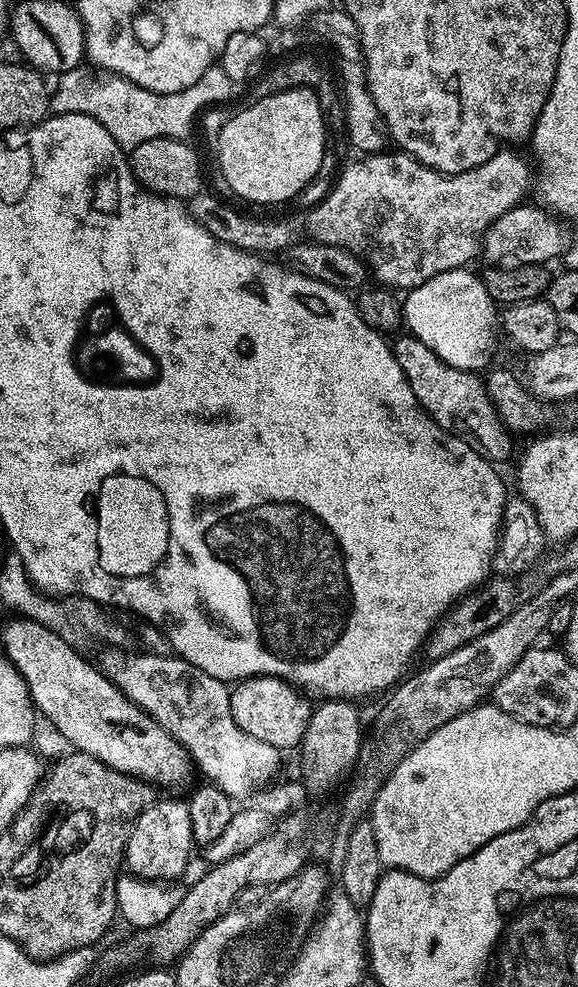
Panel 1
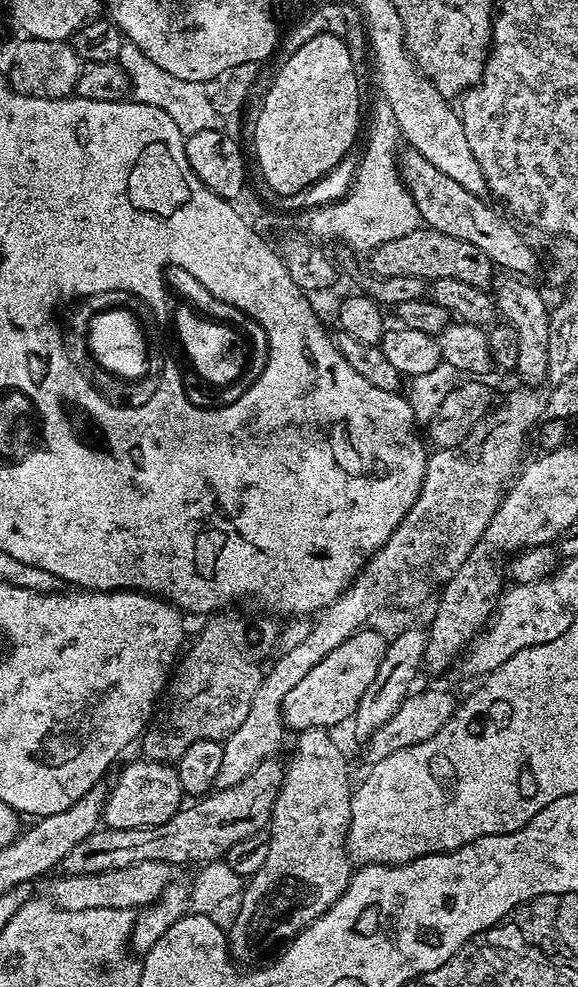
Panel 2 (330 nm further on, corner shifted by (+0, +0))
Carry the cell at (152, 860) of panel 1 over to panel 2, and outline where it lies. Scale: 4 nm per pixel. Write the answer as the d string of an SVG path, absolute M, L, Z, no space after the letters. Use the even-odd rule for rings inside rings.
M137 758L117 774L116 781L111 781L102 820L107 827L122 830L158 826L180 811L184 799L180 779L172 764Z

